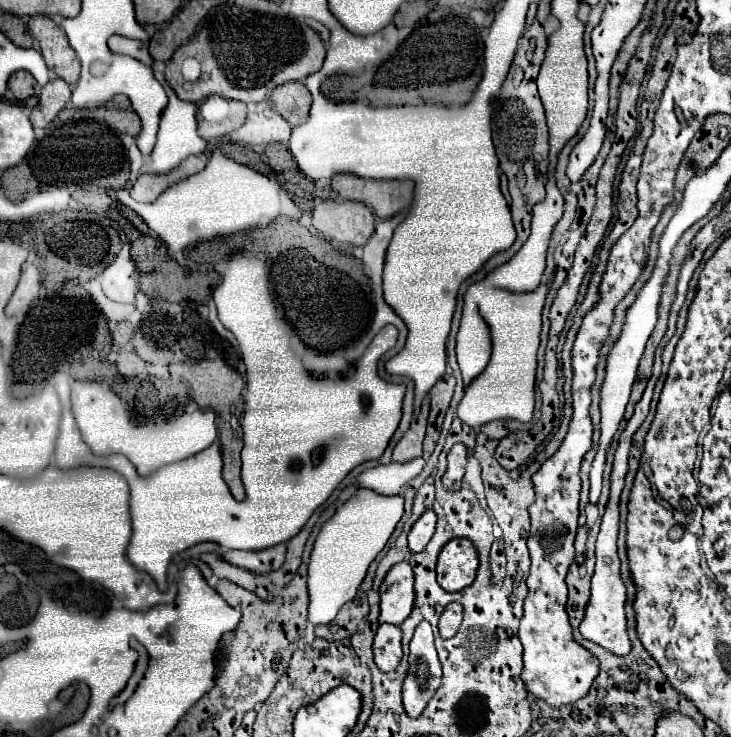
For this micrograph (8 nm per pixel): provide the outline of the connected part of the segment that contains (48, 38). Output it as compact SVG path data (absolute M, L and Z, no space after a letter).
M32 16L28 20L28 30L38 40L46 66L54 70L58 78L76 84L80 78L80 60L68 44L64 30L48 16Z

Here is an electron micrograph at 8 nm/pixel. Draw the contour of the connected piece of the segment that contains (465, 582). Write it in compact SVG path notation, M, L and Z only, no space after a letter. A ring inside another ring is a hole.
M466 538L450 540L438 556L438 584L446 592L458 592L470 586L478 570L478 552L474 544Z

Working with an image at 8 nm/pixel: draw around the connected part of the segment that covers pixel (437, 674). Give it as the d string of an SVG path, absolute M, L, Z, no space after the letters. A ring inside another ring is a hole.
M420 622L410 642L410 670L404 680L404 710L410 718L418 718L428 700L440 686L442 666L434 648L434 636L428 622Z

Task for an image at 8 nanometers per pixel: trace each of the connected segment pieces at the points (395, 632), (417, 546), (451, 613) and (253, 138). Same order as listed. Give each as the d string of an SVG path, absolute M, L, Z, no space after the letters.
M380 624L374 636L374 662L382 672L396 670L402 658L402 630L400 626Z
M426 510L416 524L412 526L410 534L408 534L408 548L410 552L422 552L426 548L426 544L430 542L432 534L434 534L434 526L436 526L436 514L432 510Z
M452 602L452 604L446 606L446 610L440 616L440 622L438 622L440 636L442 638L452 638L458 632L460 624L462 624L462 604Z
M260 102L250 108L246 122L232 132L230 140L240 144L288 144L292 126L268 106L268 102Z

